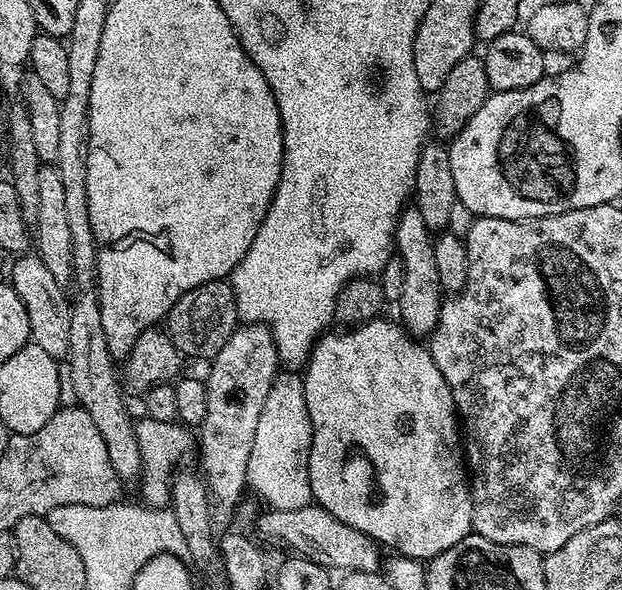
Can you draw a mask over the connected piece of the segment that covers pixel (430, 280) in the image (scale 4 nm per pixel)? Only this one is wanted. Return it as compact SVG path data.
M415 208L402 209L397 220L395 235L395 254L403 264L403 296L399 296L396 309L401 309L400 325L409 331L410 335L428 336L433 333L439 320L443 291L439 284L439 272L435 268L434 235L423 224L423 216Z

